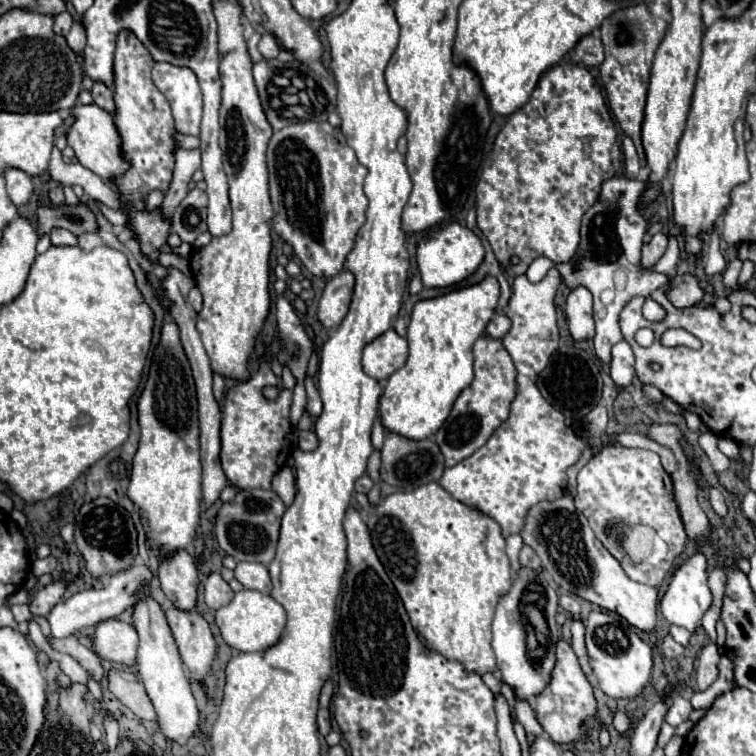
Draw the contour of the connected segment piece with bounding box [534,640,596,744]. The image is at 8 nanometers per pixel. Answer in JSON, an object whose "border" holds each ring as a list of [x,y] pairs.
{"border":[[[560,640],[556,646],[556,668],[552,672],[552,680],[546,686],[546,690],[540,696],[536,696],[534,702],[536,702],[534,710],[536,710],[538,722],[556,744],[568,744],[582,738],[582,732],[586,730],[584,722],[588,722],[588,718],[596,712],[592,684],[582,672],[578,658],[572,652],[572,646],[566,644],[564,640]]]}

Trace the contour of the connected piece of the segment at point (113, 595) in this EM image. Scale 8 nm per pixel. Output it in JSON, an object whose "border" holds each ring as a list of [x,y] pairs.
{"border":[[[138,564],[138,566],[132,566],[124,572],[114,574],[110,578],[110,582],[106,584],[106,588],[102,588],[102,590],[84,590],[84,592],[78,592],[74,596],[70,596],[64,602],[58,602],[52,608],[52,612],[48,614],[52,636],[54,638],[66,638],[66,636],[72,636],[72,634],[76,634],[84,628],[96,626],[98,622],[120,616],[124,610],[134,606],[134,602],[140,598],[140,586],[148,584],[150,578],[152,578],[152,572],[144,564]]]}

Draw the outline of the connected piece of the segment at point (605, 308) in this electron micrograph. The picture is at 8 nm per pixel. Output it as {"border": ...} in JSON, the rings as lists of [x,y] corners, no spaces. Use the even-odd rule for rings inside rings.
{"border":[[[616,176],[604,182],[598,202],[584,214],[582,228],[580,228],[580,246],[574,258],[566,264],[558,264],[566,286],[570,290],[584,286],[592,292],[594,298],[594,322],[596,322],[596,336],[594,336],[594,350],[596,356],[610,364],[610,350],[616,342],[622,340],[620,332],[620,312],[634,296],[650,296],[652,290],[668,284],[668,278],[658,272],[648,272],[640,264],[640,250],[642,238],[648,230],[648,222],[638,208],[638,200],[644,192],[646,182],[630,180],[626,176]],[[624,270],[626,282],[618,288],[614,274]]]}

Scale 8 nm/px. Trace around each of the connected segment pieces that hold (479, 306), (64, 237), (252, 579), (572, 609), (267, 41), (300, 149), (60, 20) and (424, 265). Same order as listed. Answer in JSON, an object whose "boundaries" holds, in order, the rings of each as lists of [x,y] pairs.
{"boundaries":[[[[486,276],[476,286],[466,286],[438,298],[422,300],[414,306],[406,336],[410,346],[408,360],[388,378],[380,396],[380,422],[388,432],[400,434],[408,440],[424,440],[438,432],[438,428],[446,422],[454,400],[474,378],[472,346],[484,334],[498,296],[500,288],[496,278]]],[[[54,228],[50,232],[50,240],[52,240],[52,246],[76,246],[78,244],[78,238],[72,232],[62,230],[62,228]]],[[[238,562],[234,574],[236,574],[236,578],[244,584],[244,588],[258,590],[258,592],[262,592],[262,594],[270,594],[270,590],[272,590],[270,574],[268,574],[268,568],[266,568],[264,564]]],[[[562,594],[562,596],[560,596],[560,606],[562,606],[574,620],[580,618],[580,600],[578,600],[576,596]]],[[[264,34],[264,36],[262,36],[262,40],[258,42],[258,50],[262,52],[262,56],[264,56],[266,60],[276,58],[278,52],[280,52],[280,48],[278,48],[278,44],[276,44],[276,40],[274,40],[272,34]]],[[[298,122],[286,126],[272,134],[268,144],[268,172],[270,172],[270,198],[276,210],[272,220],[274,230],[286,240],[302,266],[320,278],[334,278],[354,246],[356,232],[364,224],[368,198],[362,192],[362,184],[366,178],[366,168],[356,160],[352,148],[346,144],[344,136],[332,128],[328,122]]],[[[66,10],[66,12],[60,12],[56,18],[54,18],[54,32],[56,34],[62,34],[66,36],[70,32],[70,26],[72,26],[72,14]]],[[[448,224],[444,228],[428,232],[416,250],[416,262],[420,268],[420,278],[426,288],[450,288],[472,276],[484,260],[484,246],[480,238],[460,224]]]]}

